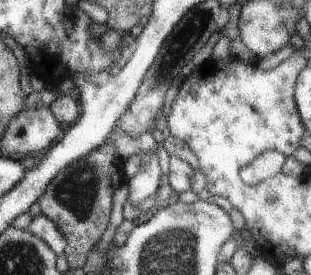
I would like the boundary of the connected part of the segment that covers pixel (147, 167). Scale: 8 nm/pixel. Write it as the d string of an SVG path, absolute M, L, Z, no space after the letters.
M141 153L141 162L138 171L132 177L125 179L128 194L125 201L136 205L143 199L147 199L155 193L158 188L158 181L161 176L160 167L156 153Z

